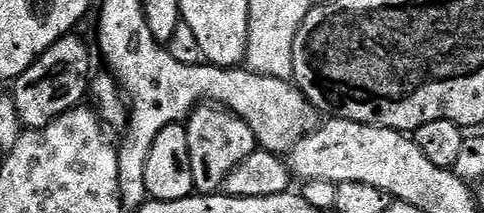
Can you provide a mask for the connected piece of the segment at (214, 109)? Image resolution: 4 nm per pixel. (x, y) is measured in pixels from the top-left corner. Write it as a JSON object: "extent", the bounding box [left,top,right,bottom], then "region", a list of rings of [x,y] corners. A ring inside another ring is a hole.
{"extent":[185,103,257,195],"region":[[[201,103],[185,120],[189,137],[189,162],[193,168],[193,185],[201,195],[222,192],[223,182],[229,172],[249,153],[257,150],[255,134],[237,113],[218,103]]]}

